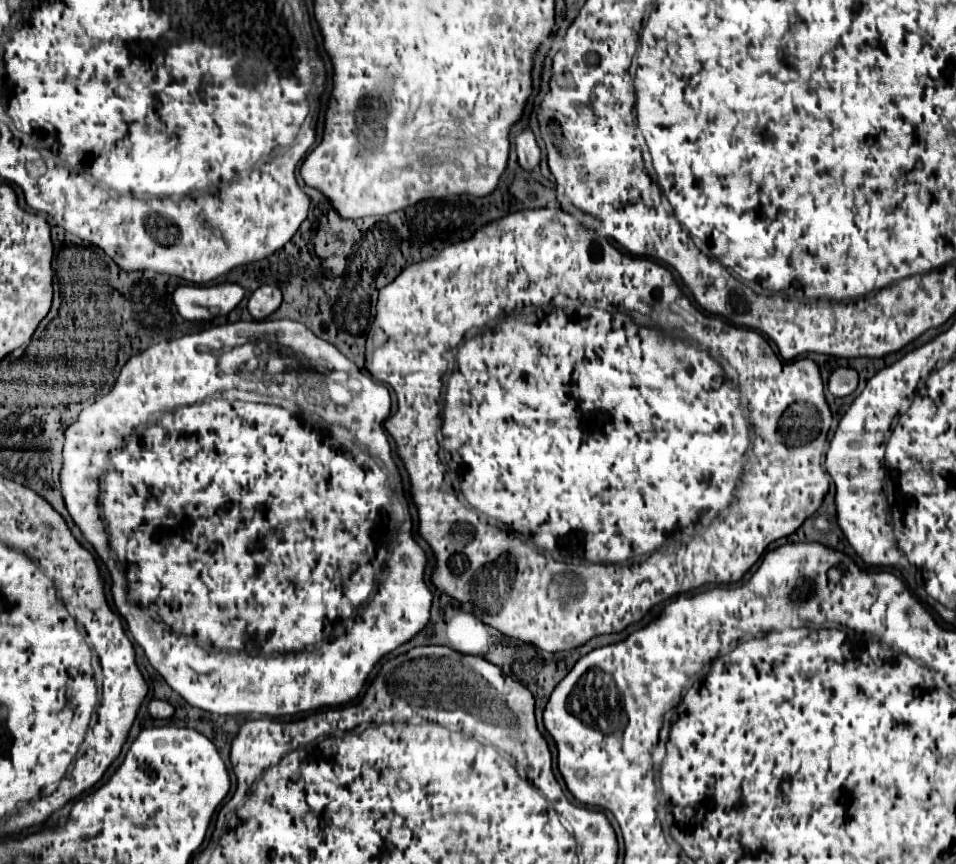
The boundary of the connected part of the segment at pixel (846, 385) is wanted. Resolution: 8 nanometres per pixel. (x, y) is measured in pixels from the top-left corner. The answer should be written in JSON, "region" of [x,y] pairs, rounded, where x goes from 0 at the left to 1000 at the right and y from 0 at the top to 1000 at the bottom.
{"region":[[[877,425],[870,434],[868,434],[868,443],[866,450],[872,459],[885,459],[891,453],[895,453],[897,448],[897,432],[889,425]]]}

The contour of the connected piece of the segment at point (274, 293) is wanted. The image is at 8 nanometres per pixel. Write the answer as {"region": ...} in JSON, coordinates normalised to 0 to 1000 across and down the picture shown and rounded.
{"region":[[[274,330],[270,332],[259,348],[259,360],[266,369],[274,372],[278,367],[282,367],[295,351],[295,339],[291,332],[287,330]]]}

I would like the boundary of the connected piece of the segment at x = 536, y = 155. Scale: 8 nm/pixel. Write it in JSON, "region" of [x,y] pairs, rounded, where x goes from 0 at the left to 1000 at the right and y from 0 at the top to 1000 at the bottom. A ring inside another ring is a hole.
{"region":[[[554,149],[540,159],[540,177],[542,177],[542,189],[546,196],[559,198],[565,191],[567,177],[565,177],[565,170]]]}

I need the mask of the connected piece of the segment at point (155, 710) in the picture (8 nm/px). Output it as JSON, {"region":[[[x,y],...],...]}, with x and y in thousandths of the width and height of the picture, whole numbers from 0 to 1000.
{"region":[[[161,809],[161,811],[157,811],[157,816],[155,816],[155,823],[157,823],[157,828],[159,828],[161,832],[176,832],[176,830],[180,830],[180,825],[182,825],[182,818],[180,818],[176,811]]]}

